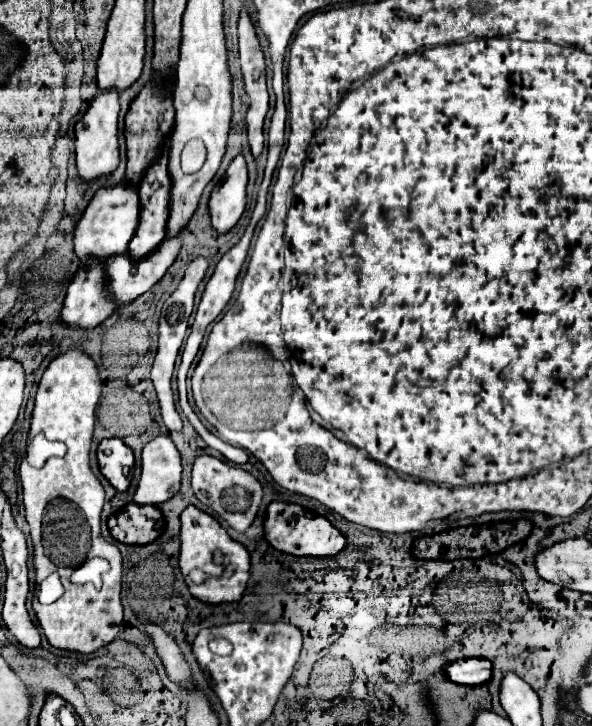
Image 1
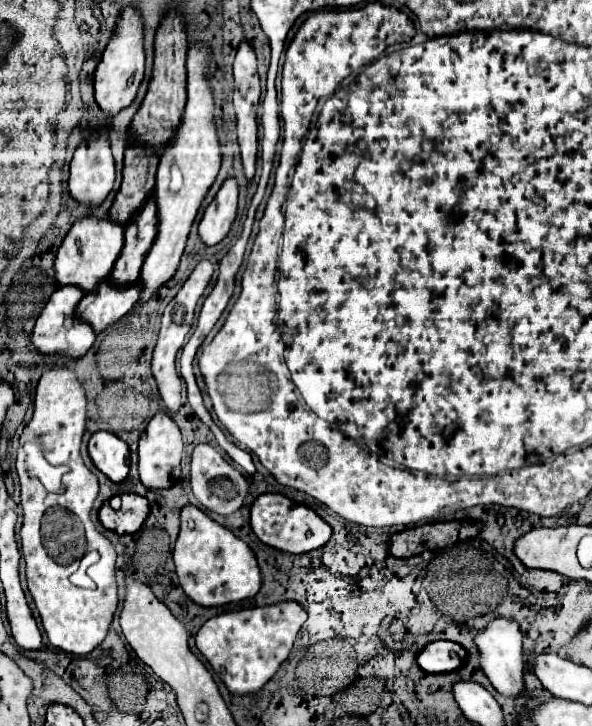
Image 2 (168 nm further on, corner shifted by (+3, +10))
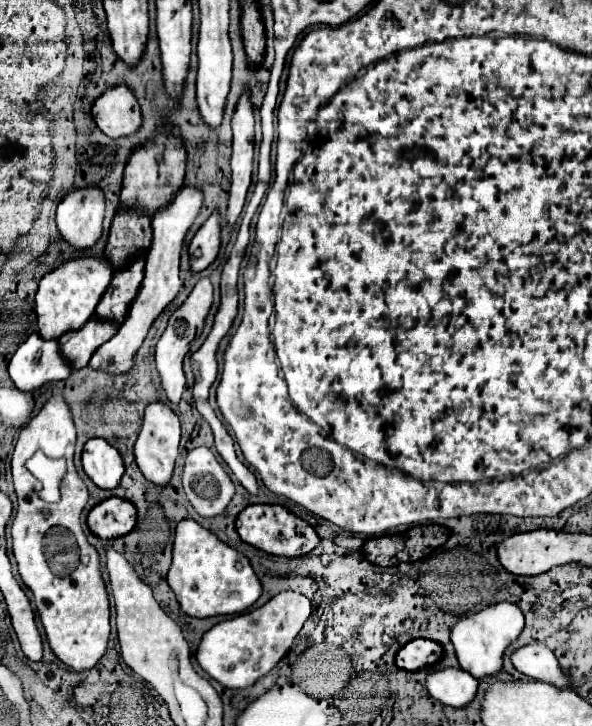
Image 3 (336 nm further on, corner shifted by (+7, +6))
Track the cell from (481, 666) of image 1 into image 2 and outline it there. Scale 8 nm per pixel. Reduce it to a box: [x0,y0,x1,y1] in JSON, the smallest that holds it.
[417,642,465,674]

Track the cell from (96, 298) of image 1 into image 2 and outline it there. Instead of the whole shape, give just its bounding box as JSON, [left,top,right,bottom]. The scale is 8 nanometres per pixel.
[31,286,95,358]

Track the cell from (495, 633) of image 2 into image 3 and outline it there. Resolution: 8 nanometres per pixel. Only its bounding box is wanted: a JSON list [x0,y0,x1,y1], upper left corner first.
[451,602,523,678]

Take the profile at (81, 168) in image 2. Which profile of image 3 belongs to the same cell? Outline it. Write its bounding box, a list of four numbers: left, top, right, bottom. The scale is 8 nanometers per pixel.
[57,186,105,250]

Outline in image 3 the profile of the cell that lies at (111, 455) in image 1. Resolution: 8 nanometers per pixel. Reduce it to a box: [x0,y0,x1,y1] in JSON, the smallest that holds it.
[83,438,125,488]

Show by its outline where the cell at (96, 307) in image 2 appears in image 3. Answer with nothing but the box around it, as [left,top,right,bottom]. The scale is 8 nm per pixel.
[59,316,119,368]

